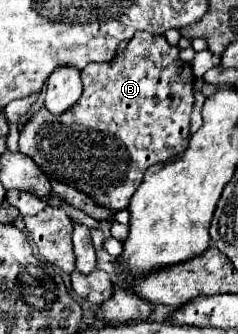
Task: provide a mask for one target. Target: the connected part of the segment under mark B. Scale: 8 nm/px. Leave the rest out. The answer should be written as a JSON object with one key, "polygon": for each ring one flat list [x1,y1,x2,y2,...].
{"polygon":[[137,31,123,51,111,61,89,63,81,71,83,95,65,115,53,115,39,109,23,125,19,137,19,151,31,157,37,167,61,183,69,183,85,191,99,205,121,211,129,205,133,191,141,185,147,167,167,161,183,153,191,137,191,111,193,111,193,67,179,59,179,49,169,45,165,35]]}

